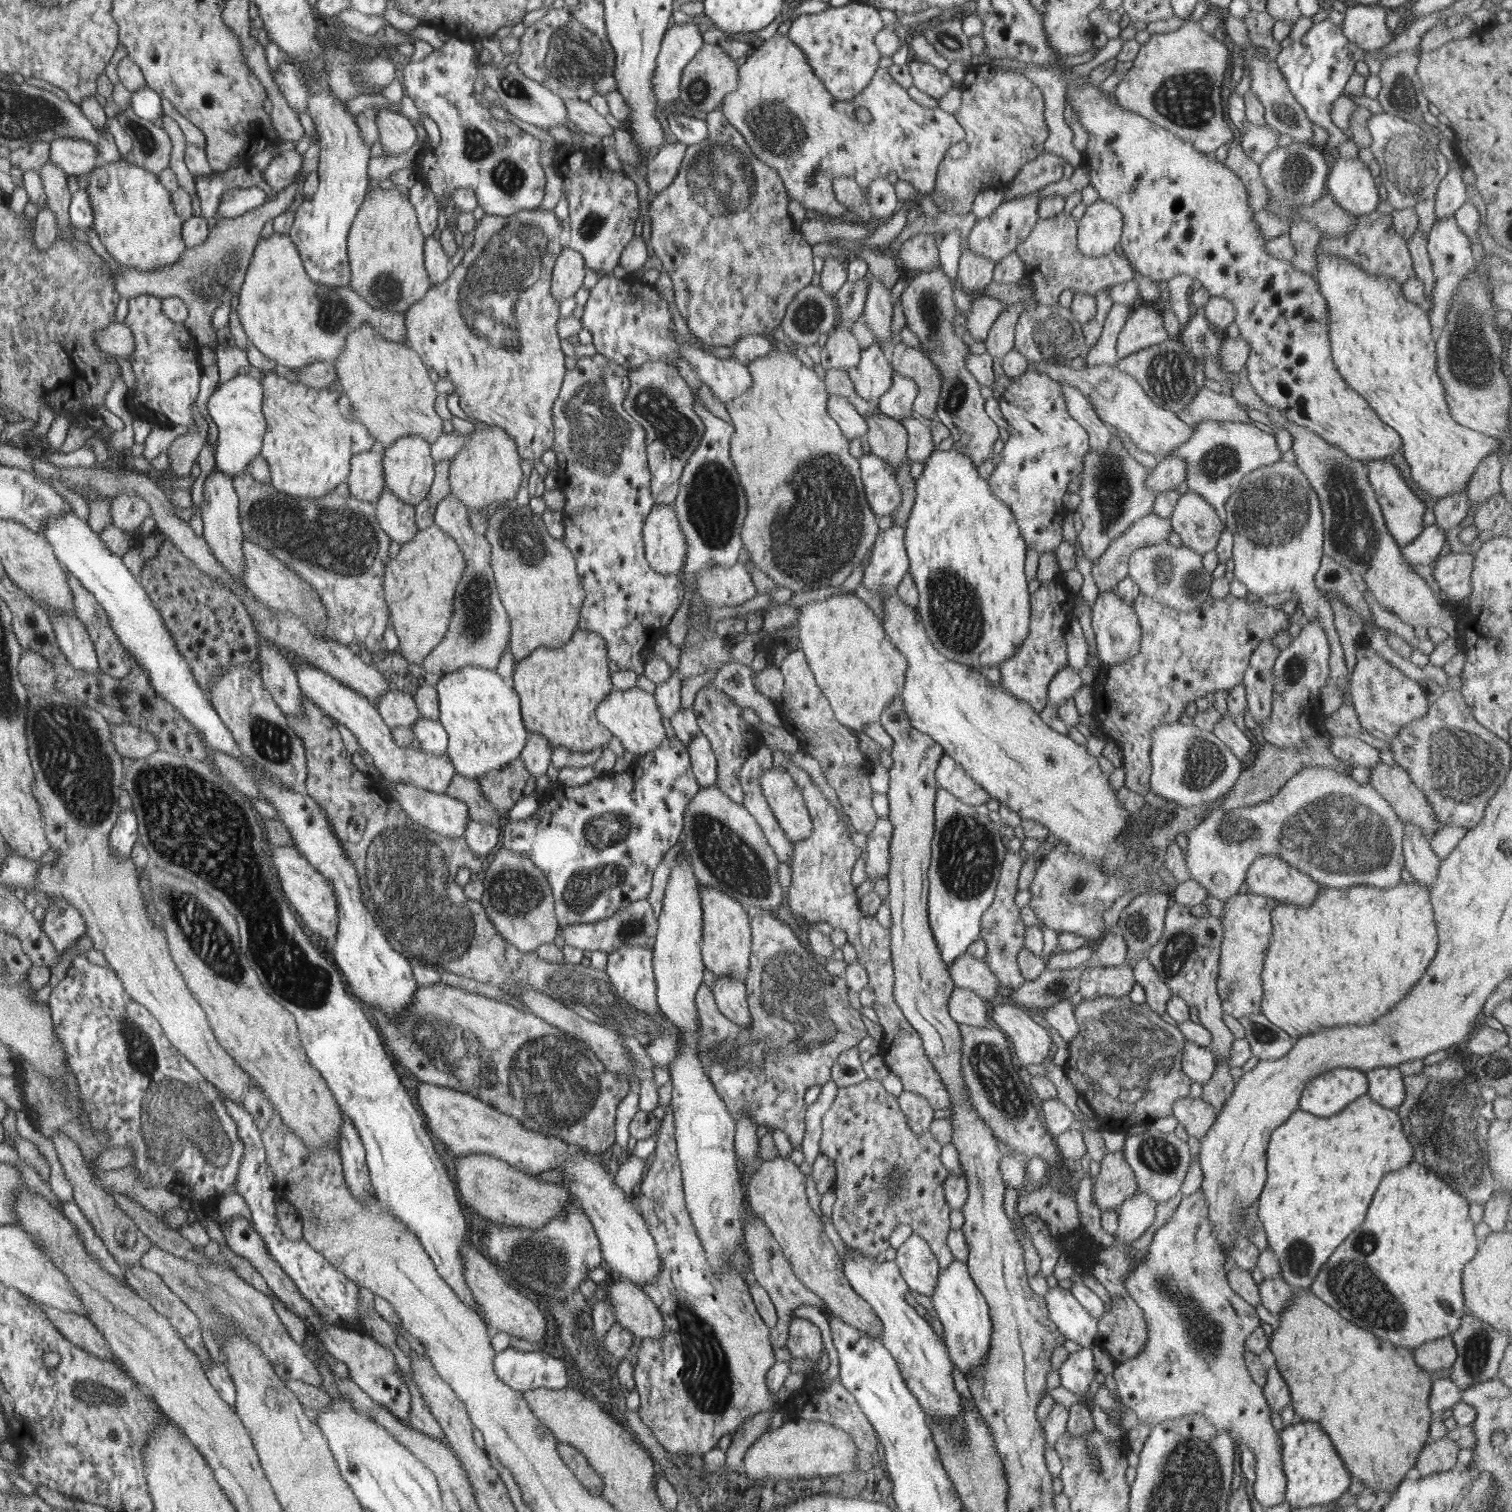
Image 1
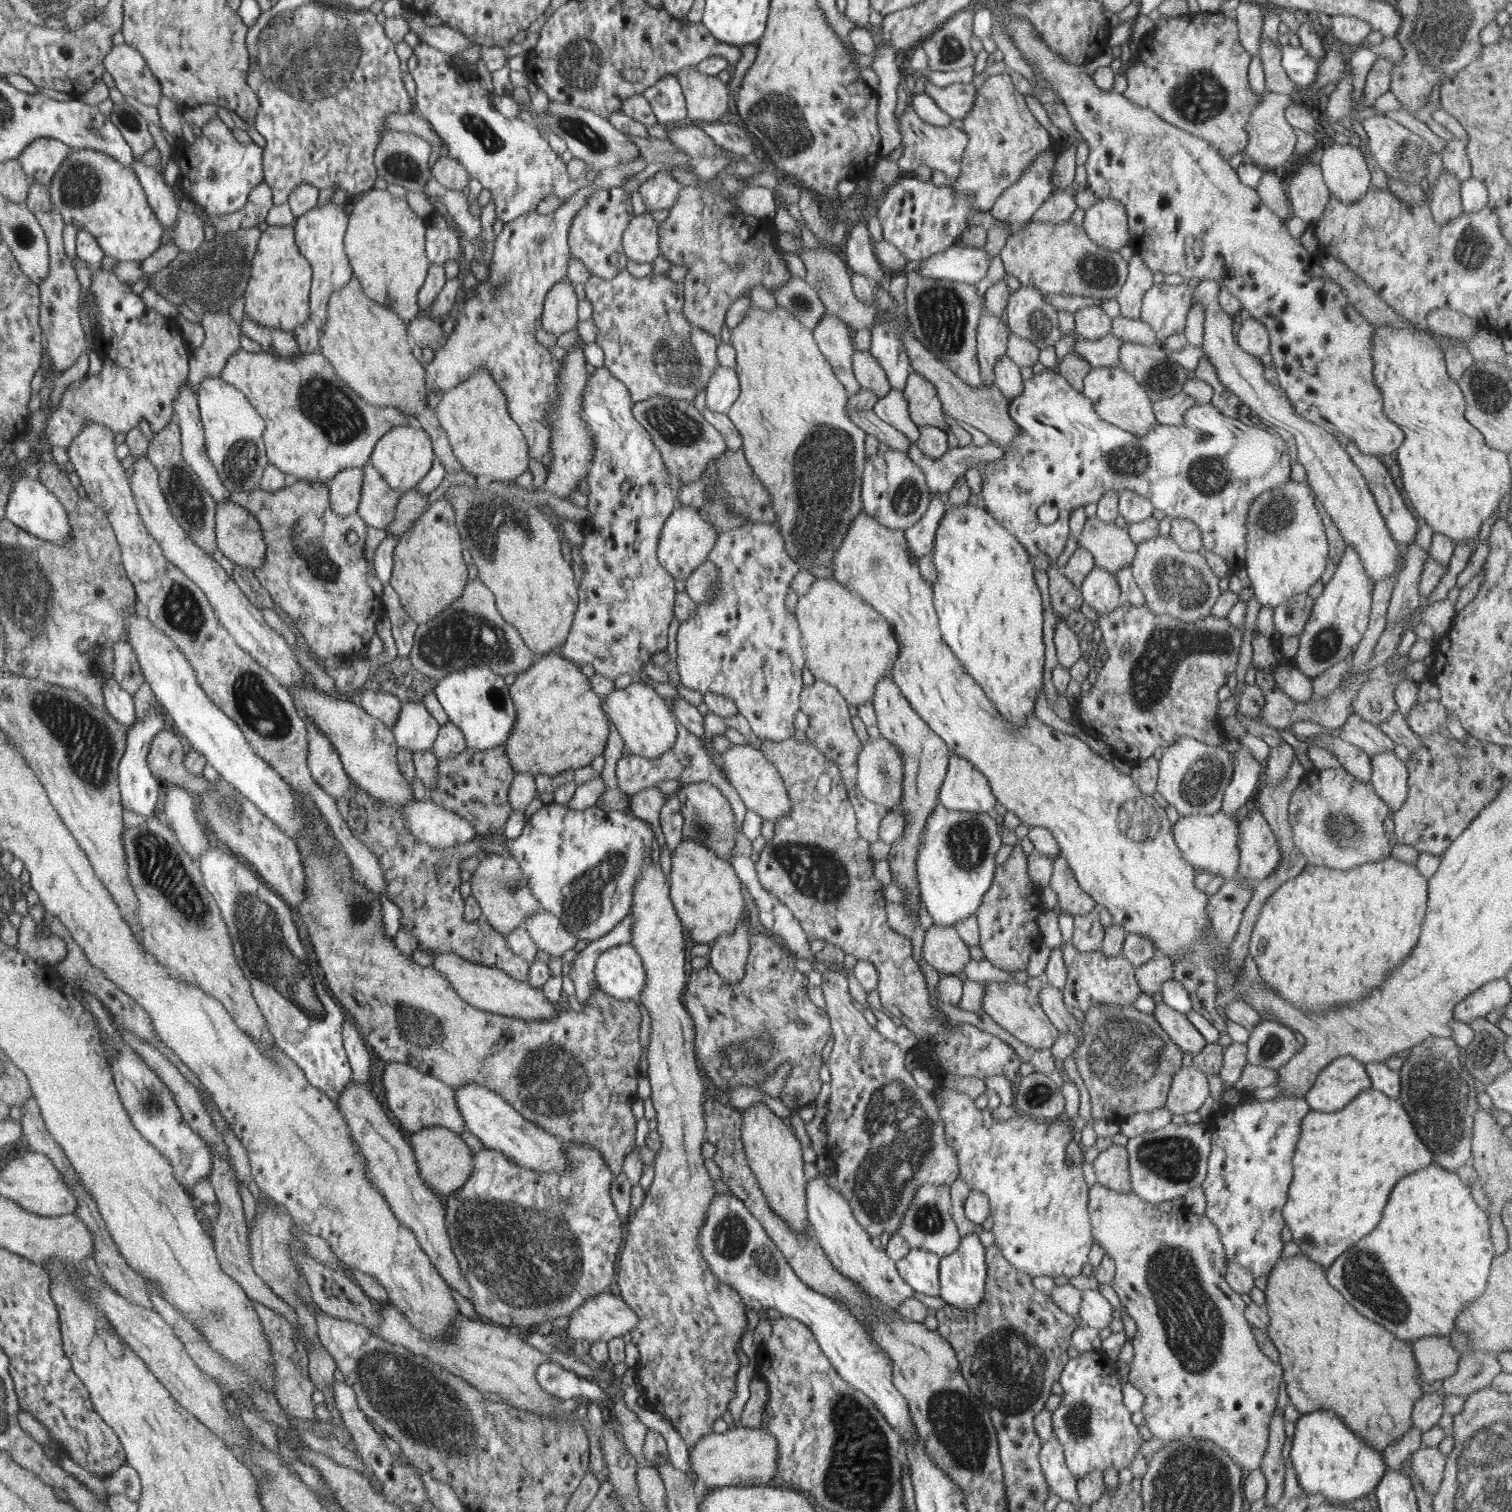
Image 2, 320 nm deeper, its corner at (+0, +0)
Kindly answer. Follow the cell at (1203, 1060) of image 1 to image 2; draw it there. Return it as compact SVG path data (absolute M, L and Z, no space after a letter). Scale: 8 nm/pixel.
M1163 1001L1154 1004L1151 1015L1158 1022L1161 1030L1168 1034L1172 1043L1181 1052L1191 1052L1191 1056L1193 1056L1205 1046L1205 1039L1188 1021L1188 1018L1184 1014L1169 1008Z

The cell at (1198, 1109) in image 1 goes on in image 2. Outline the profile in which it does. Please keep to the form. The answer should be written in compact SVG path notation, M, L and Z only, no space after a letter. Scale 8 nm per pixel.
M1180 1066L1172 1074L1164 1105L1171 1114L1183 1116L1195 1112L1209 1095L1205 1074L1192 1066Z

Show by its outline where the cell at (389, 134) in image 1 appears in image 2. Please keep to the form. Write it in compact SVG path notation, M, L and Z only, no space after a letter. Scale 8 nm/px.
M387 130L381 135L378 147L374 150L376 172L388 184L397 184L411 192L422 192L431 174L427 170L429 147L426 140L413 133Z

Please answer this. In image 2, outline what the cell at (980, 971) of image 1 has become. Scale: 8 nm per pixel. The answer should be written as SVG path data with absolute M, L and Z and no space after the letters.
M933 924L924 932L922 954L925 962L940 976L961 976L964 964L970 958L968 946L953 926Z

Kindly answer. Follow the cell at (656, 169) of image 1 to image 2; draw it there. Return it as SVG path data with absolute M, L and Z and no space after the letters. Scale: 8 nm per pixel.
M661 170L641 183L638 192L647 210L665 210L674 207L681 188L670 172Z

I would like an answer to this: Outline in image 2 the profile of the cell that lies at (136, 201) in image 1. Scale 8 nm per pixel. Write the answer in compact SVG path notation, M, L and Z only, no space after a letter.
M72 149L71 152L63 159L59 168L56 170L52 179L49 181L49 200L52 200L52 205L60 212L61 219L66 224L74 225L75 228L89 233L100 246L101 253L104 256L115 259L116 261L143 261L153 255L159 248L161 234L163 234L163 226L152 211L151 205L148 204L147 194L144 192L143 186L140 184L137 176L130 167L119 164L113 157L107 156L105 153L94 151L93 149Z

